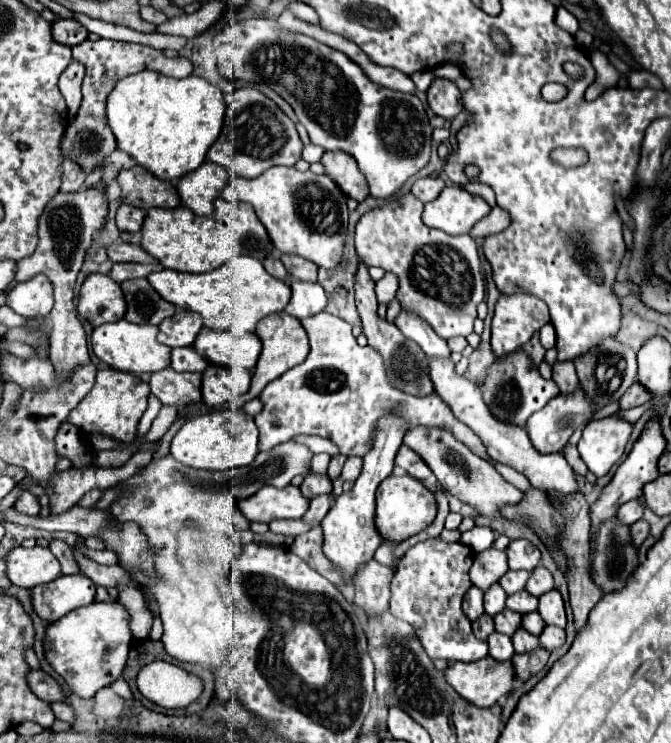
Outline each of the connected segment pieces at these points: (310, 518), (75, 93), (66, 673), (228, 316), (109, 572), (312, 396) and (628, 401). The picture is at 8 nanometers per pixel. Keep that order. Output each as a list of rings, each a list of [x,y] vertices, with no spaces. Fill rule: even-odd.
[[[330,493],[328,497],[316,497],[316,499],[312,499],[312,501],[310,501],[310,509],[308,509],[306,515],[304,515],[304,521],[310,523],[312,527],[320,525],[320,521],[324,519],[324,515],[326,515],[328,509],[332,507],[332,503],[334,503],[334,495],[332,495],[332,493]]]
[[[72,61],[70,67],[64,69],[64,73],[58,79],[58,87],[60,87],[60,93],[66,99],[70,117],[74,117],[78,113],[78,107],[80,107],[80,85],[82,85],[82,77],[84,77],[84,65],[78,63],[78,61]]]
[[[92,603],[92,605],[86,605],[86,607],[74,609],[66,617],[62,617],[56,623],[50,623],[46,627],[46,635],[44,635],[46,661],[68,683],[68,687],[70,687],[70,691],[74,695],[78,695],[82,699],[90,699],[100,689],[112,685],[116,679],[122,677],[124,665],[128,661],[130,641],[132,641],[132,633],[130,633],[130,627],[128,627],[128,619],[130,619],[130,615],[124,609],[124,605],[120,605],[120,603]]]
[[[248,255],[232,257],[222,267],[204,275],[162,269],[150,273],[146,279],[168,303],[174,303],[184,311],[200,313],[204,327],[232,333],[256,333],[256,323],[262,317],[284,311],[290,301],[290,287],[284,281],[272,277],[258,259]]]
[[[74,549],[74,557],[76,557],[78,565],[80,565],[80,571],[82,571],[86,577],[90,577],[96,585],[116,587],[116,585],[128,585],[128,583],[132,581],[132,579],[120,569],[120,565],[110,565],[110,567],[98,565],[96,561],[84,557],[84,555],[78,553],[76,549]]]
[[[318,313],[302,319],[302,327],[310,339],[306,361],[268,383],[260,393],[264,403],[262,413],[256,415],[260,451],[270,451],[294,435],[322,435],[338,445],[342,455],[362,457],[372,447],[372,437],[380,417],[396,413],[406,419],[408,429],[416,425],[446,429],[460,443],[472,449],[472,453],[488,459],[486,447],[476,433],[452,415],[450,407],[436,395],[436,391],[428,397],[414,397],[394,389],[386,379],[380,355],[372,347],[360,347],[356,343],[352,325],[330,313]]]
[[[636,381],[636,385],[632,385],[624,393],[624,397],[620,399],[620,409],[632,409],[632,407],[638,407],[638,405],[642,405],[646,401],[650,401],[650,393],[642,383]]]

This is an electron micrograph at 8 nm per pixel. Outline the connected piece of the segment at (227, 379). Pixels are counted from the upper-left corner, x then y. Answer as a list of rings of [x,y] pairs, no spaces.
[[[208,365],[202,373],[202,401],[208,407],[240,397],[250,387],[250,373],[246,369],[230,369],[222,365]]]

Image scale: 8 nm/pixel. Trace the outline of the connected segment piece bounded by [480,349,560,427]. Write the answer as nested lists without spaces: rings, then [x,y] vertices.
[[[516,349],[516,353],[508,353],[508,355],[510,357],[500,357],[486,369],[486,377],[480,389],[484,393],[484,403],[488,405],[488,409],[492,409],[492,415],[498,421],[526,427],[528,417],[534,411],[542,409],[546,401],[556,397],[556,393],[560,391],[552,379],[550,381],[542,379],[542,375],[538,373],[538,367],[534,365],[534,361],[524,349]]]

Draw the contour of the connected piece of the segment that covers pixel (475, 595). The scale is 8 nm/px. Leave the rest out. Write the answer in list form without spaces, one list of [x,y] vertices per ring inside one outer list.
[[[472,585],[468,589],[468,593],[464,595],[464,613],[468,615],[470,621],[478,619],[482,613],[484,613],[484,607],[482,607],[482,595],[480,589],[476,589],[476,585]]]

